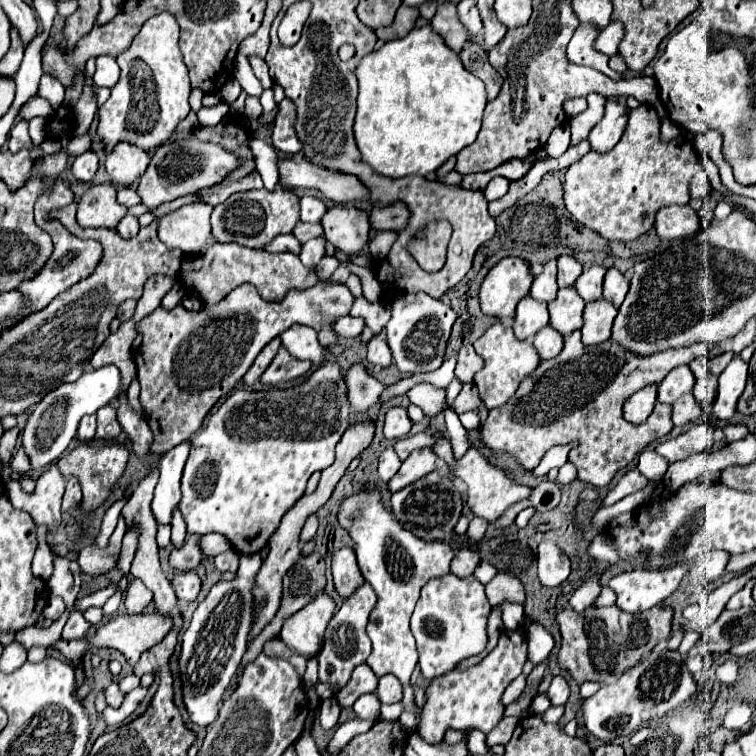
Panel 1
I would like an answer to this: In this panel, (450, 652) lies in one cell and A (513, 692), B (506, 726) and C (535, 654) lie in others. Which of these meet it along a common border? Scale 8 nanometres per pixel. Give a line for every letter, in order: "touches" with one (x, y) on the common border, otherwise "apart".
A: apart
B: apart
C: apart

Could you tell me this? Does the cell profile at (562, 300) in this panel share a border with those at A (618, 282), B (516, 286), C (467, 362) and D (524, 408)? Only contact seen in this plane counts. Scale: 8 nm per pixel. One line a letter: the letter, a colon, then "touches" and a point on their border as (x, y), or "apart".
A: apart
B: apart
C: apart
D: touches (572, 332)

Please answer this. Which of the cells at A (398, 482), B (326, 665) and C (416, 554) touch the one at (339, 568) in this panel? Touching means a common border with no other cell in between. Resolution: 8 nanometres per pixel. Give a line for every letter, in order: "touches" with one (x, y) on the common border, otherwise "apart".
A: apart
B: touches (355, 590)
C: touches (358, 565)

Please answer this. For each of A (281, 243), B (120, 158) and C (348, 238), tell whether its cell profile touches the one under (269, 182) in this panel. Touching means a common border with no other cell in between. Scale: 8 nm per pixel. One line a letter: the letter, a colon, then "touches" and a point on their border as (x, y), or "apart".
A: apart
B: apart
C: apart

